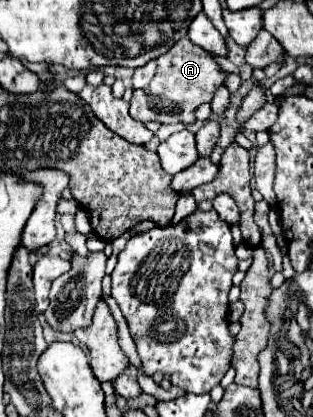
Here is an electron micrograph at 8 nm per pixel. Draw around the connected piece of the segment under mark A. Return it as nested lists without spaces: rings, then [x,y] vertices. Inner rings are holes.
[[[182,37],[166,55],[158,61],[158,71],[152,83],[146,89],[136,89],[130,101],[130,115],[138,121],[160,121],[160,123],[178,123],[184,121],[186,125],[194,123],[194,109],[200,103],[210,103],[216,87],[224,83],[222,69],[208,57],[208,51],[190,43],[190,39]]]

